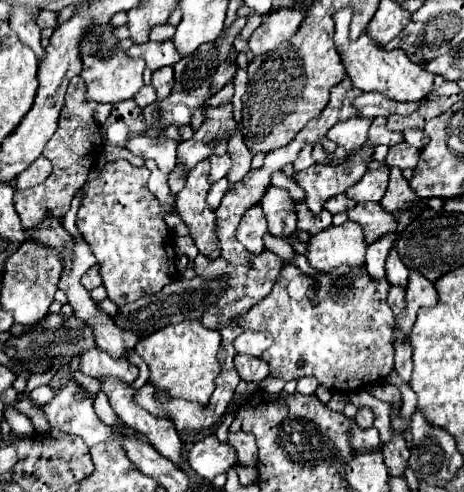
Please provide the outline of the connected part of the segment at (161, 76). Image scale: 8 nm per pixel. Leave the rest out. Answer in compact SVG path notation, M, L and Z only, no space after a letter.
M167 66L167 68L159 68L157 72L153 72L151 84L153 84L155 90L157 90L157 100L169 96L169 92L171 92L171 88L173 88L173 68Z

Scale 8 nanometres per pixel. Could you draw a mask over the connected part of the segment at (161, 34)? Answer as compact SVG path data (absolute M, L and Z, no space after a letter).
M163 24L163 26L155 26L153 30L151 30L151 34L149 34L149 38L153 40L153 42L165 42L165 40L171 40L173 36L175 36L175 26L171 26L171 24Z

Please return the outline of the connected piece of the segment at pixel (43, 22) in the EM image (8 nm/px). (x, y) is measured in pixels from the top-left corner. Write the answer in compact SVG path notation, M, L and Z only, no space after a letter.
M41 10L37 16L37 26L39 28L55 28L57 26L57 12Z

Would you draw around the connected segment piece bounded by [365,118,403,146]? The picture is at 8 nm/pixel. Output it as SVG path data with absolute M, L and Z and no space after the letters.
M375 118L371 124L371 130L369 130L369 140L365 142L365 146L369 146L369 144L393 146L393 144L399 144L401 140L403 140L403 134L397 134L397 132L391 132L385 128L385 118Z

